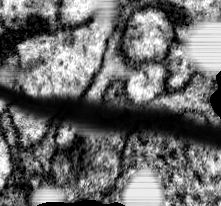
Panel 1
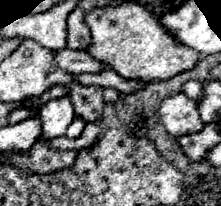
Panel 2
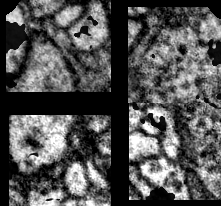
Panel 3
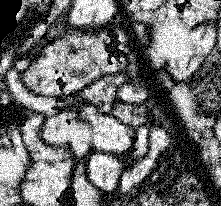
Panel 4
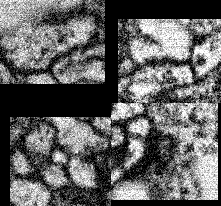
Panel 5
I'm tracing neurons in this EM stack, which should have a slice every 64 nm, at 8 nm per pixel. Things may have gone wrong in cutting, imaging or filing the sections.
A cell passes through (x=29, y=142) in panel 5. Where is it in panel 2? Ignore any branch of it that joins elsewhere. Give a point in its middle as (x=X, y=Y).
(x=75, y=63)

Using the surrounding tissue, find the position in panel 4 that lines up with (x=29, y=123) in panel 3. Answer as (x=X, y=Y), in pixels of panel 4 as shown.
(x=78, y=43)

